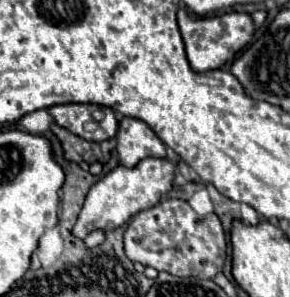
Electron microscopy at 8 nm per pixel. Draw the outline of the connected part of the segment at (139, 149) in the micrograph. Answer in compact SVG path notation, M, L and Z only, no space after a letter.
M121 118L115 140L121 164L125 166L135 166L147 156L165 156L163 142L143 120L137 118Z

